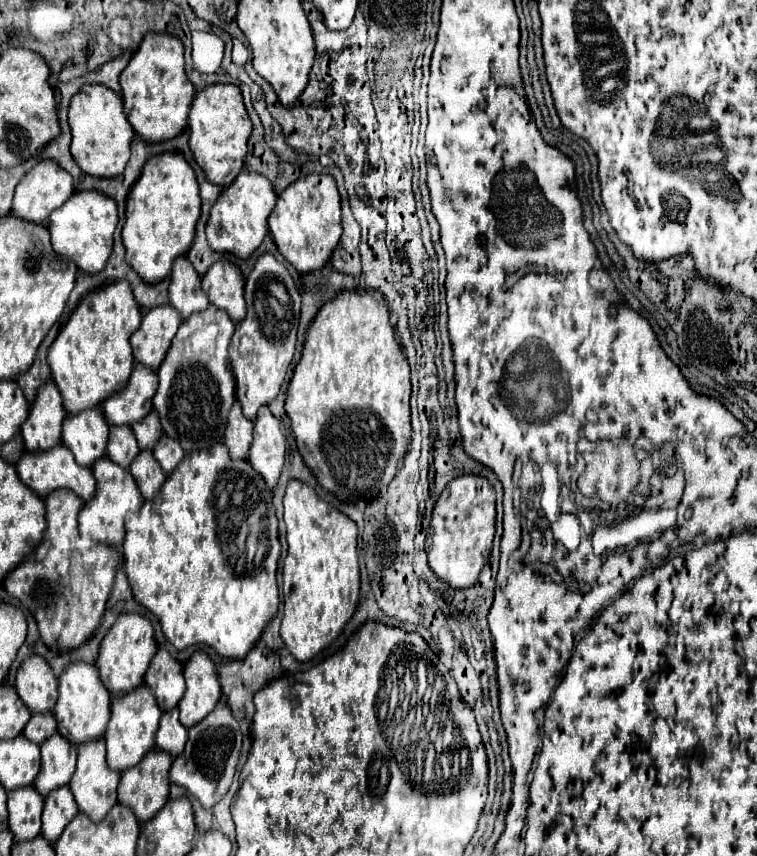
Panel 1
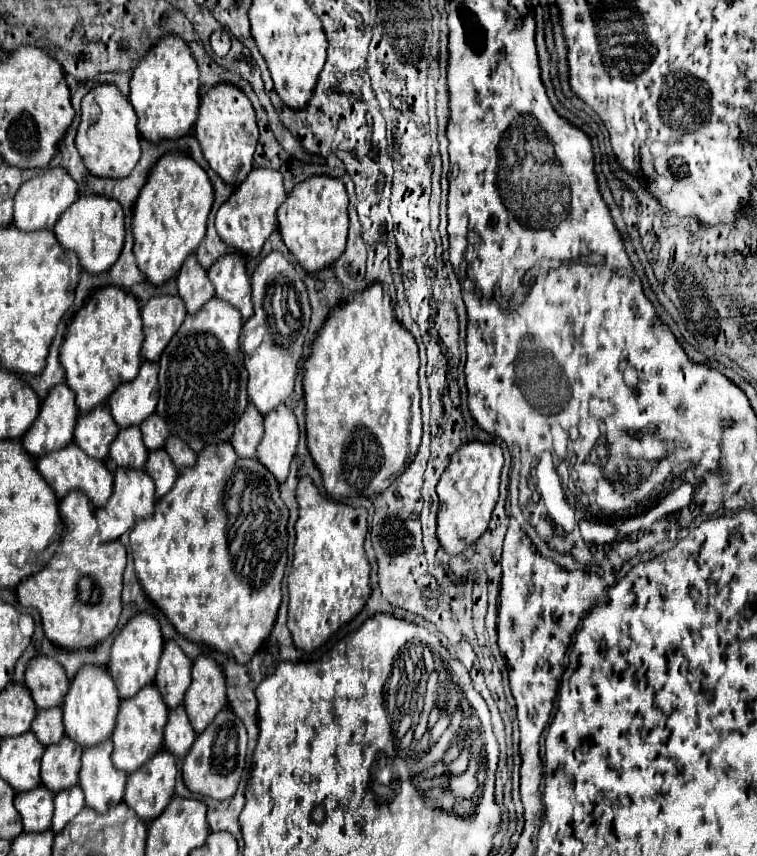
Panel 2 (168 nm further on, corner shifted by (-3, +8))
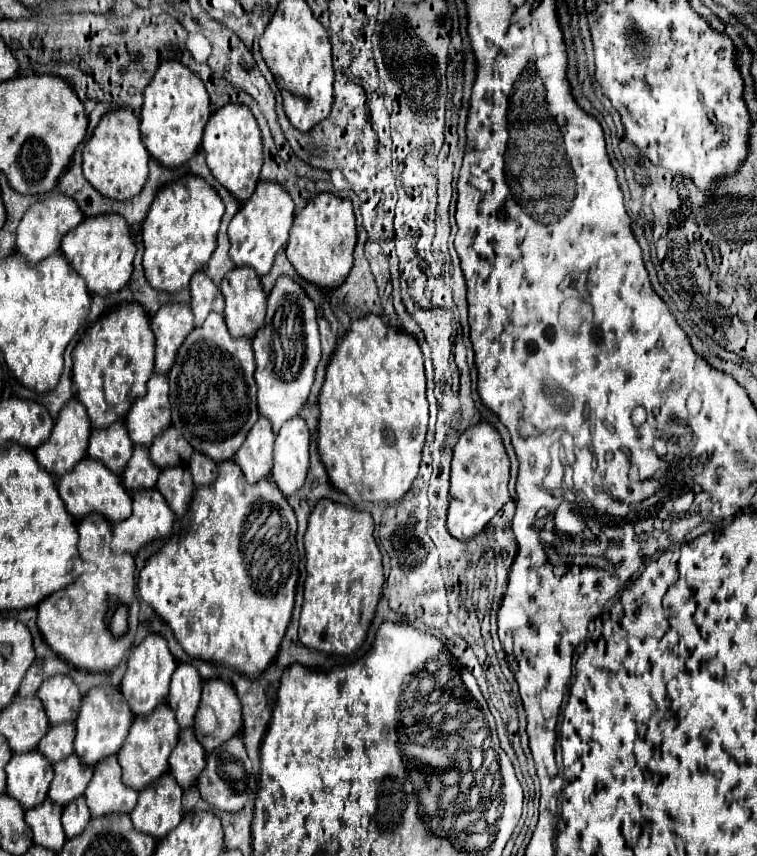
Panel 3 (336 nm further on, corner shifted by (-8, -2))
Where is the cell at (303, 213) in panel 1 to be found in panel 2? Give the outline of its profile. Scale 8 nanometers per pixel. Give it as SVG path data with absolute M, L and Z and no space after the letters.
M312 176L292 188L286 202L278 208L278 232L286 248L306 272L330 266L344 252L348 234L348 196L344 182L332 176Z

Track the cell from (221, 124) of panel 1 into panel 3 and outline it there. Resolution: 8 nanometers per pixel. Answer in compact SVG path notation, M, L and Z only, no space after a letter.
M225 106L217 110L203 134L203 150L207 154L207 166L213 172L213 176L229 190L229 194L237 202L245 202L255 192L255 186L259 182L259 172L263 166L263 142L261 142L261 130L247 106Z

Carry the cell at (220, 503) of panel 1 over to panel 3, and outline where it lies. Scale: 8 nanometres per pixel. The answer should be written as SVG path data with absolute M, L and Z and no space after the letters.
M223 460L219 462L219 476L211 486L201 486L195 490L195 498L191 502L191 512L189 512L191 520L183 520L181 522L181 530L175 532L165 544L163 548L153 554L145 568L139 574L139 596L171 626L175 638L179 640L179 644L183 646L183 650L199 660L211 662L211 664L225 664L235 668L237 672L245 674L247 678L259 678L259 674L263 670L267 670L267 666L275 660L277 650L281 646L281 640L285 636L285 630L289 626L291 620L291 610L293 610L293 600L295 600L295 588L297 588L297 578L299 578L299 550L297 550L297 542L295 542L295 534L297 534L297 520L295 520L295 512L289 506L287 498L279 492L277 486L273 486L269 480L259 480L259 484L249 484L241 472L241 468L233 462L233 460Z

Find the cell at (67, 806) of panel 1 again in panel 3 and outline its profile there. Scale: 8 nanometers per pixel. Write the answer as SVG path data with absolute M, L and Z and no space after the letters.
M75 798L75 802L67 804L63 808L63 830L67 834L67 838L73 838L75 834L81 834L85 830L85 826L89 824L91 816L89 816L89 808L85 804L85 798Z

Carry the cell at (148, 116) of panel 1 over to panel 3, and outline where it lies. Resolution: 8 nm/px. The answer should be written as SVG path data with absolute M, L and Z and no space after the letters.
M165 60L149 86L141 108L141 138L149 154L165 168L183 166L197 150L211 116L209 94L203 80L177 60Z

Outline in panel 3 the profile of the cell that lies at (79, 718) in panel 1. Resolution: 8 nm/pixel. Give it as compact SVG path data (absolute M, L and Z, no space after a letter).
M113 686L91 688L83 698L83 706L79 710L79 718L75 720L75 726L77 726L75 752L89 766L99 764L103 758L113 756L113 754L119 752L119 748L123 746L123 742L125 742L125 738L129 734L131 722L133 722L131 708L127 706L127 702L125 702L123 694L119 692L119 688L113 688Z

